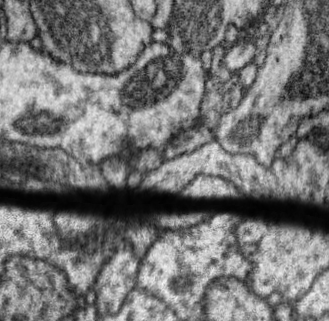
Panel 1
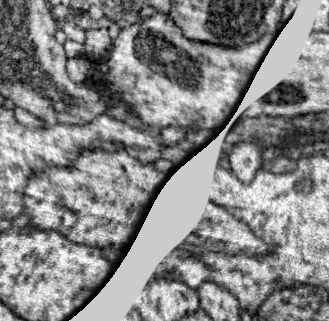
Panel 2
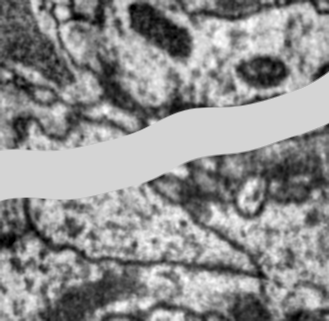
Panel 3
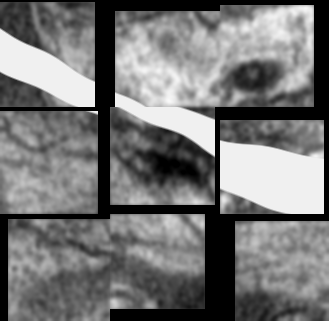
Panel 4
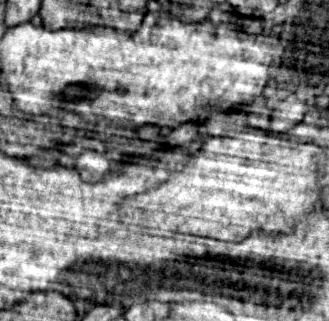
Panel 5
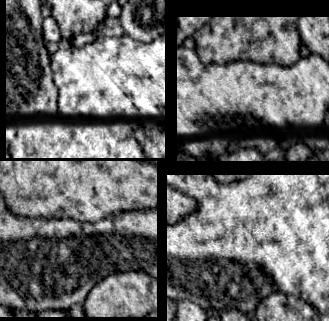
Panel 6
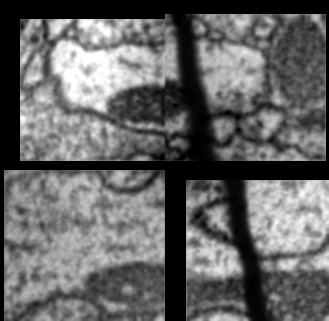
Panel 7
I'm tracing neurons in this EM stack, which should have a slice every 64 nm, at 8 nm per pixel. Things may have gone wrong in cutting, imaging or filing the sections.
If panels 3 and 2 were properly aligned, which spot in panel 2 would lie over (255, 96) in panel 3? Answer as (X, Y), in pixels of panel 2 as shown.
(259, 111)

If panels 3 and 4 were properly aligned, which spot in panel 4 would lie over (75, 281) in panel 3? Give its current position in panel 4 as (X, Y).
(74, 271)

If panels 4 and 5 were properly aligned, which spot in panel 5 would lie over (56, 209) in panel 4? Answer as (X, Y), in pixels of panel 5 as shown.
(255, 194)

